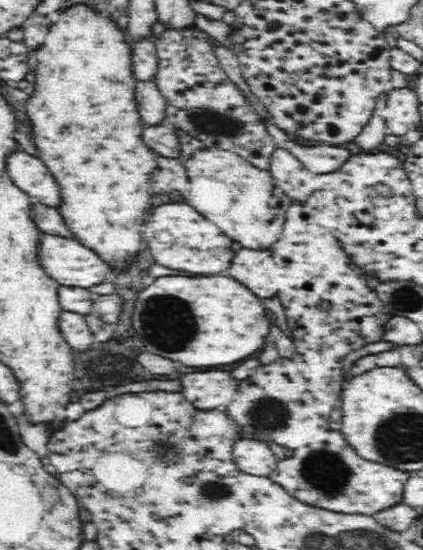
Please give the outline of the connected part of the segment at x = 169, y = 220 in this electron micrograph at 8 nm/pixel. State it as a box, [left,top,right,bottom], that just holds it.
[147,203,233,273]

